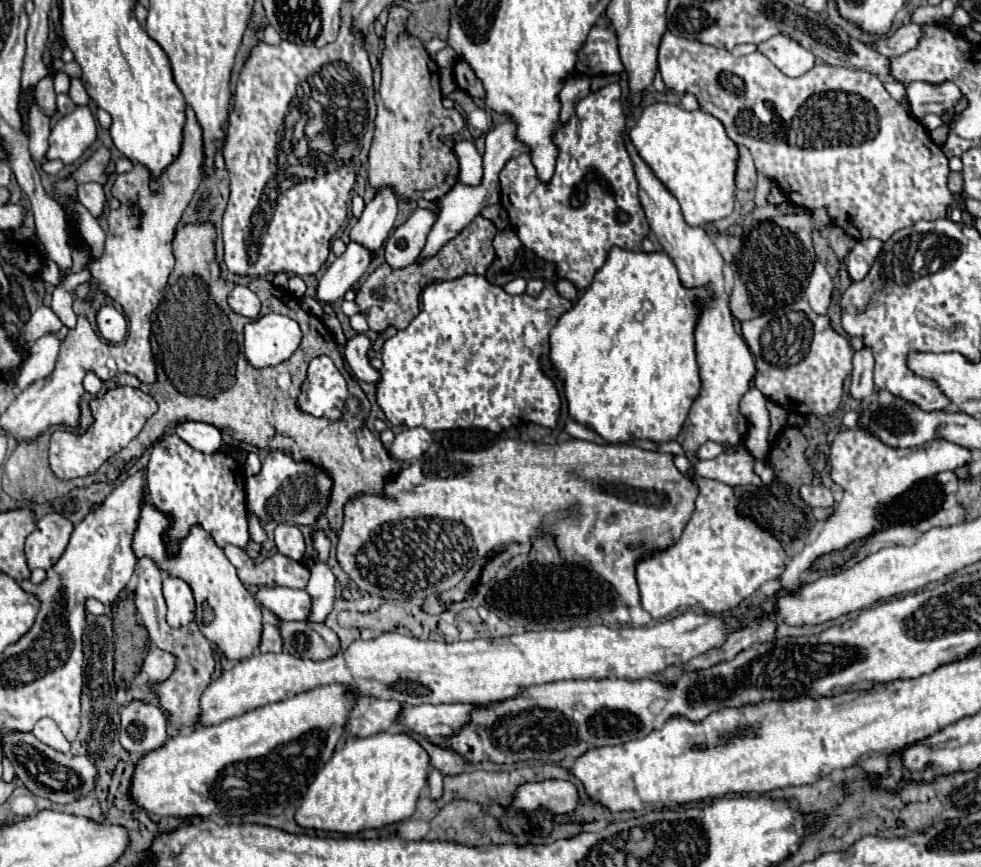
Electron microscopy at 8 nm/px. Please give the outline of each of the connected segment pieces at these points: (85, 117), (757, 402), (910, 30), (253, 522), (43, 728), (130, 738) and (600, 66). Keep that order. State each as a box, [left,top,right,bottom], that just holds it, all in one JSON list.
[[48,105,96,165],[740,387,770,459],[876,23,924,57],[248,513,268,543],[32,719,70,753],[120,699,168,753],[578,25,622,75]]

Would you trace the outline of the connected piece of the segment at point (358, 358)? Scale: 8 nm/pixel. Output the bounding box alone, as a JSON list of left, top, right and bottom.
[344,335,380,385]

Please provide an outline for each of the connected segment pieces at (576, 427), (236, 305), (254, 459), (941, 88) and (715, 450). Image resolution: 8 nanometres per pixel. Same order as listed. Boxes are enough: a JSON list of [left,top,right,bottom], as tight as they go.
[[564,420,608,444],[228,289,260,319],[244,453,262,477],[906,81,962,121],[697,441,726,460]]

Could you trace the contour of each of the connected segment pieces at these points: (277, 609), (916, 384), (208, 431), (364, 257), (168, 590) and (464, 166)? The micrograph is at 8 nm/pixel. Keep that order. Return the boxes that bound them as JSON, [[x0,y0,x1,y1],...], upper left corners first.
[[254,587,312,621],[874,349,950,411],[176,421,222,453],[316,243,368,303],[164,577,194,627],[454,141,482,185]]

